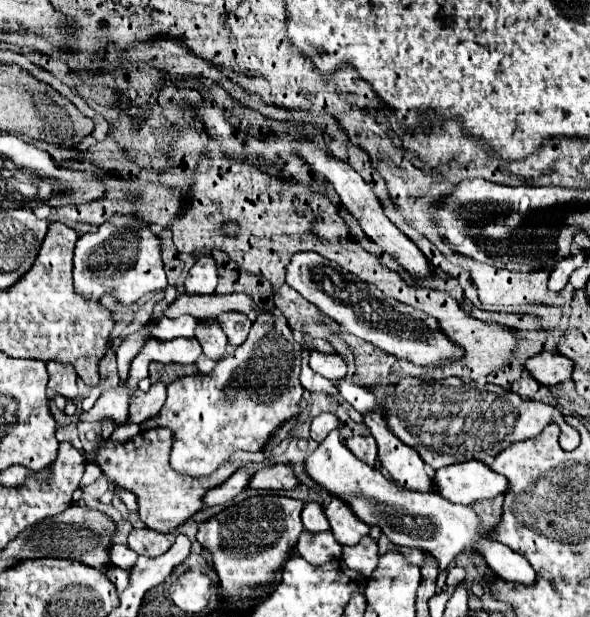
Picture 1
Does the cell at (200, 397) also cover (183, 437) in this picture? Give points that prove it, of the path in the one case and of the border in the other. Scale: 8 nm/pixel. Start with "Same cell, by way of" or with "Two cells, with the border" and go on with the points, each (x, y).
Same cell, by way of (184, 437)

